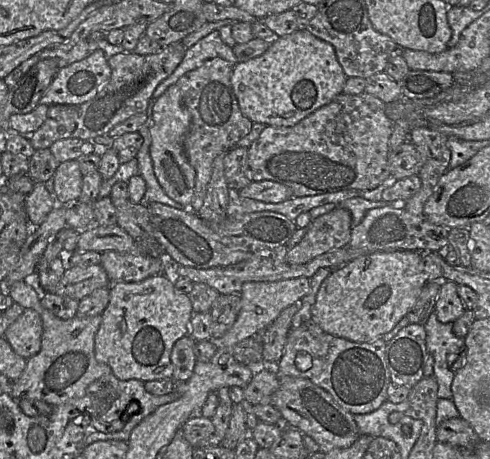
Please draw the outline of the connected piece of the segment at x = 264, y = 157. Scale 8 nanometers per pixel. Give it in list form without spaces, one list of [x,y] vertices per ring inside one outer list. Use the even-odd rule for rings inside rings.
[[[342,92],[293,126],[266,126],[248,148],[251,180],[270,180],[283,184],[290,189],[292,197],[347,190],[367,191],[386,180],[392,180],[387,162],[393,122],[387,117],[385,106],[382,100],[366,92],[356,95]]]

